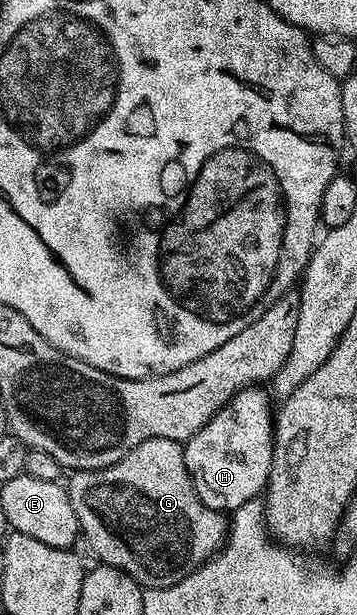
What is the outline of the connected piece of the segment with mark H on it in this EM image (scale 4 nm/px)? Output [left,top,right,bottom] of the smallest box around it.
[185,386,274,514]

